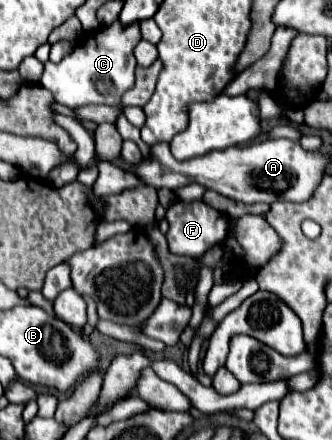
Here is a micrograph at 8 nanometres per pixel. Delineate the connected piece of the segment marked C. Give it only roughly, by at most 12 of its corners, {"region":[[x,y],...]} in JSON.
{"region":[[140,24],[86,32],[40,84],[68,106],[120,106]]}

